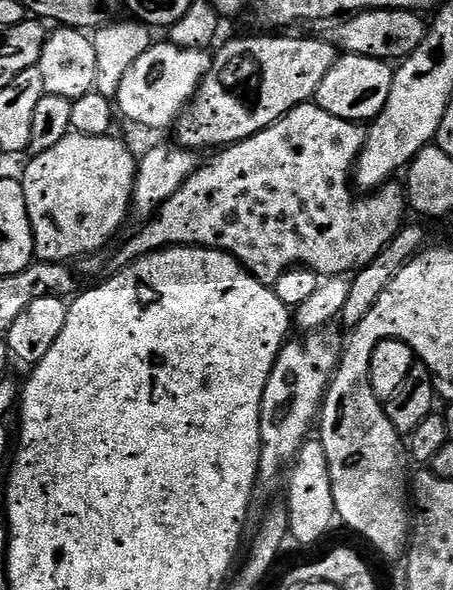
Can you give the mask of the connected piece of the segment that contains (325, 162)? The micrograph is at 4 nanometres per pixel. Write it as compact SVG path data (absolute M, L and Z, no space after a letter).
M313 101L292 108L283 118L276 120L268 128L256 132L251 138L245 138L242 142L234 143L233 146L219 149L215 153L218 155L211 162L203 161L197 172L173 196L162 202L162 206L155 212L153 218L139 229L142 231L135 238L128 239L119 248L118 255L114 258L115 267L129 266L137 258L143 258L146 254L154 254L158 250L166 250L169 246L206 246L209 250L219 250L225 254L230 254L253 278L269 287L273 287L274 282L280 278L285 270L295 268L314 270L319 276L353 275L372 260L376 260L376 256L402 229L404 225L402 217L408 214L408 195L399 183L397 186L397 181L391 180L385 185L379 186L377 190L362 196L366 198L357 198L354 195L355 187L352 185L354 164L358 161L358 154L362 151L364 143L366 143L366 130L359 123L349 122L340 116L332 116L332 112L324 112L324 108L320 108Z

